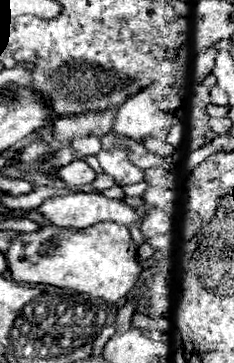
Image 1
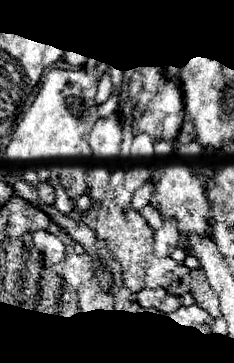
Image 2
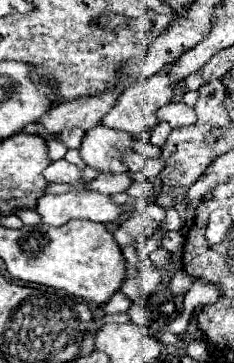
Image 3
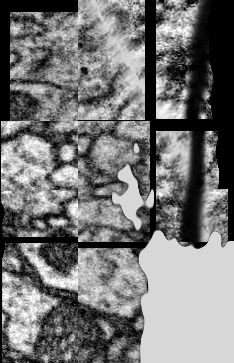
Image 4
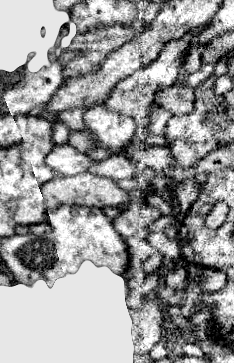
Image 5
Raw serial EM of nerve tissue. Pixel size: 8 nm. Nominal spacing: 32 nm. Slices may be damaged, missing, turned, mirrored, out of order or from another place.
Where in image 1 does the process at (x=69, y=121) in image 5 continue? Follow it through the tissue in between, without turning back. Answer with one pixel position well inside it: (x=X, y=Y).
(x=89, y=145)

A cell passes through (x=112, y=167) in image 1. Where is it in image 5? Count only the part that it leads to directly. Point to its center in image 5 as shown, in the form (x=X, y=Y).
(x=112, y=132)

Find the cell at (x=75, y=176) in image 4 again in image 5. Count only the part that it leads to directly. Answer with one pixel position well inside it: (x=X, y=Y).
(x=66, y=160)

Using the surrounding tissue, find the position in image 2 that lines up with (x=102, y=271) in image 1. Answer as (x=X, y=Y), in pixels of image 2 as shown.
(x=39, y=139)

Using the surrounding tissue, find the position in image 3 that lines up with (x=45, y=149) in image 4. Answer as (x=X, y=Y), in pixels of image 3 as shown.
(x=42, y=145)

